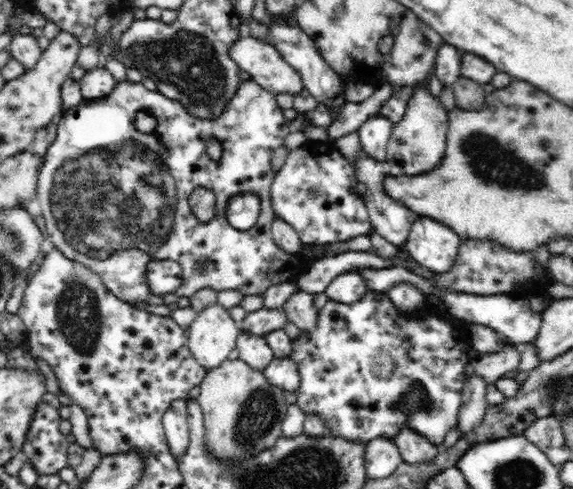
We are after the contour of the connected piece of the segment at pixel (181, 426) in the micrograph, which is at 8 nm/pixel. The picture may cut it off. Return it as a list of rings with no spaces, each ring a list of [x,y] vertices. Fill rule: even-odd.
[[[172,401],[162,416],[163,427],[170,452],[175,456],[182,455],[189,445],[189,424],[186,401]]]

